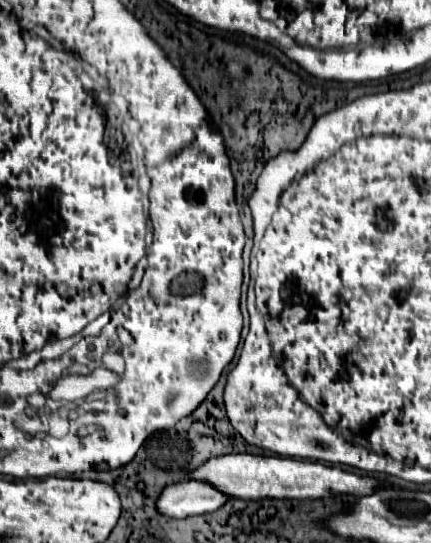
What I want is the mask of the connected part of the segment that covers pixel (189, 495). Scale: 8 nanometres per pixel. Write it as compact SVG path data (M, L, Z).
M180 482L162 490L156 510L168 518L188 518L214 512L224 502L228 502L228 498L212 490L212 486L204 486L204 482Z

